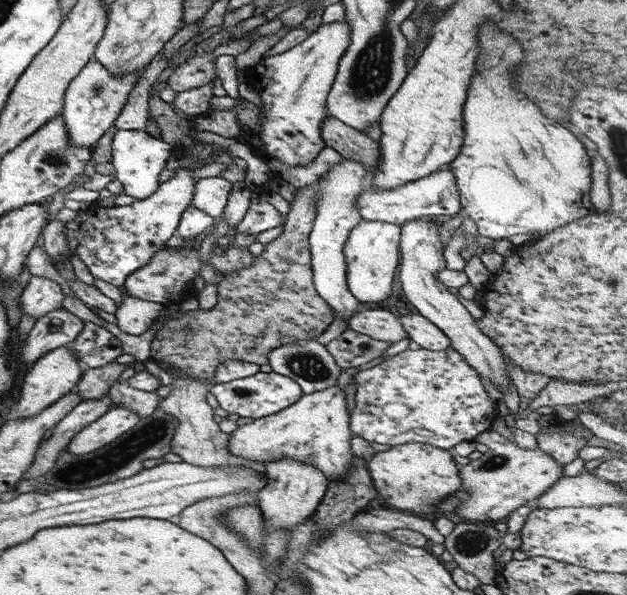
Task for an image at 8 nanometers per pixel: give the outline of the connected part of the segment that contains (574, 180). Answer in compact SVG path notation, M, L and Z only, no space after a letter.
M482 19L476 33L480 53L476 57L474 72L462 107L463 139L456 158L449 162L449 166L455 178L461 209L474 221L478 235L493 240L536 232L536 236L531 239L535 241L593 211L588 200L592 182L591 158L570 130L542 116L536 104L532 108L532 102L520 89L510 88L510 74L514 74L522 62L522 47L514 37L498 29L496 20Z

